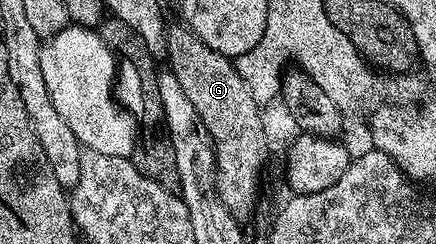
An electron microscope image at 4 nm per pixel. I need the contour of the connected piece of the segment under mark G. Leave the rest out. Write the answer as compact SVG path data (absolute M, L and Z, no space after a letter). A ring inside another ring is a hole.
M182 23L168 24L166 57L171 64L168 65L170 73L177 75L177 83L181 83L197 115L201 115L201 123L205 123L205 131L209 131L215 144L217 195L234 217L246 219L259 201L259 176L267 161L267 129L259 114L260 102L251 94L245 79L241 79L234 60L201 43Z

